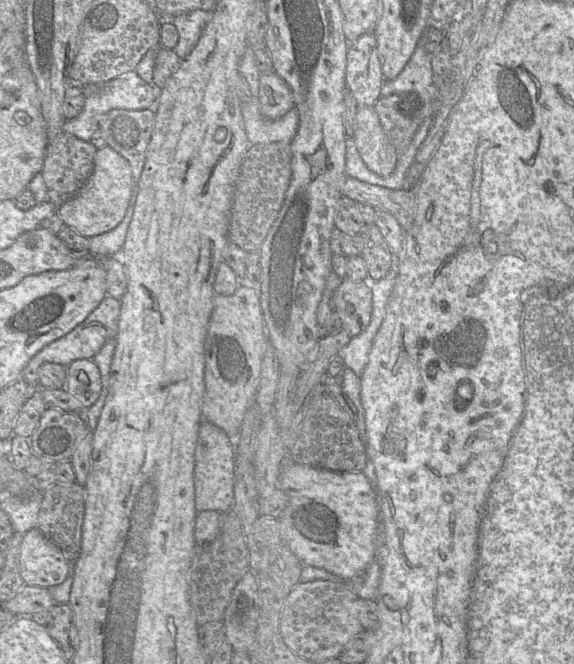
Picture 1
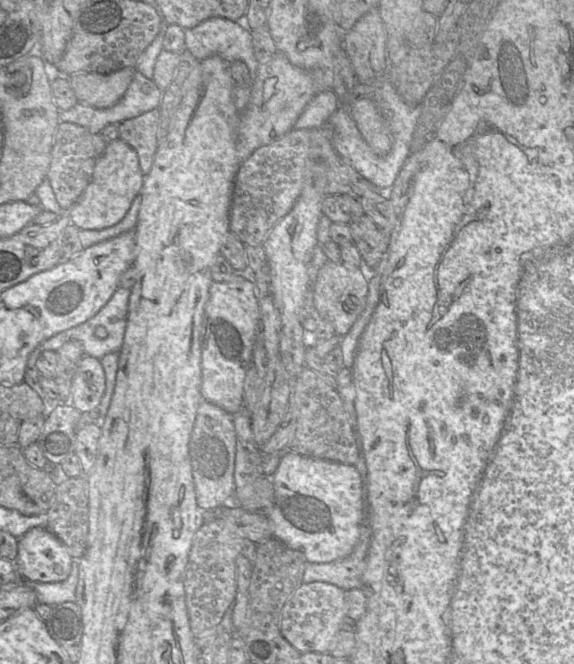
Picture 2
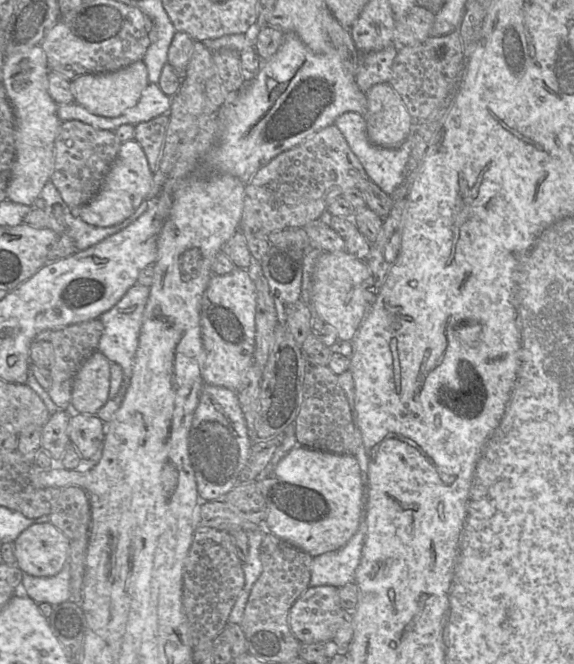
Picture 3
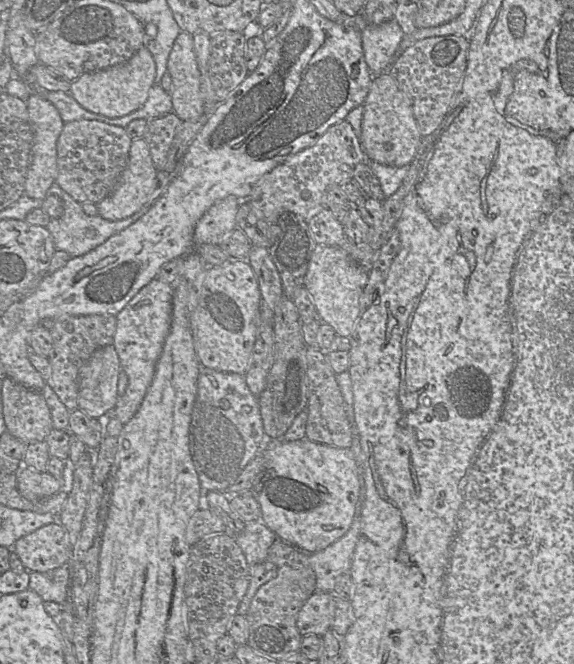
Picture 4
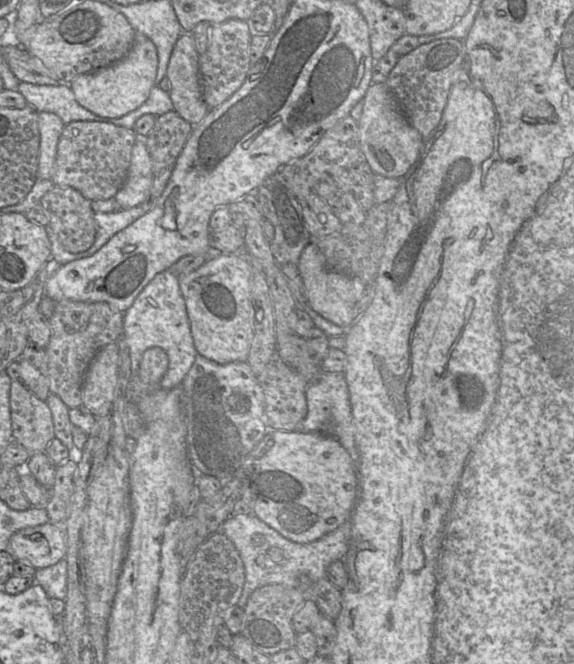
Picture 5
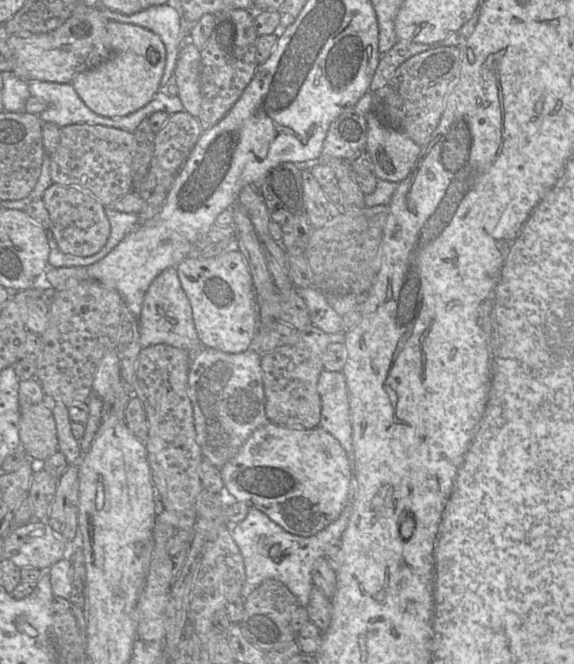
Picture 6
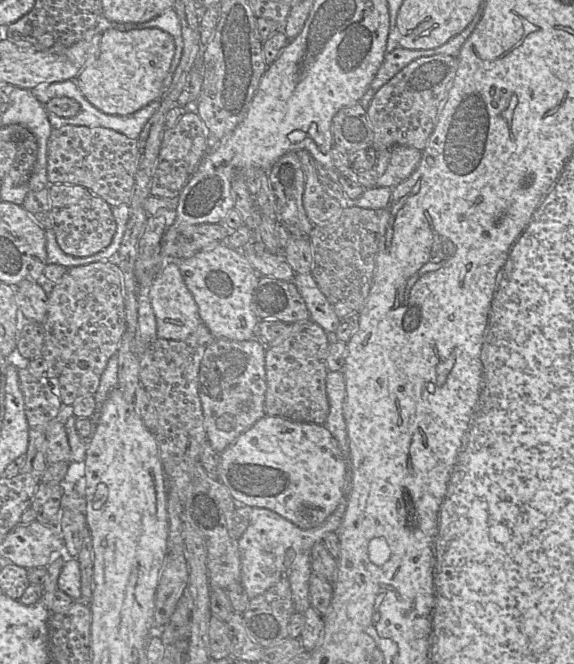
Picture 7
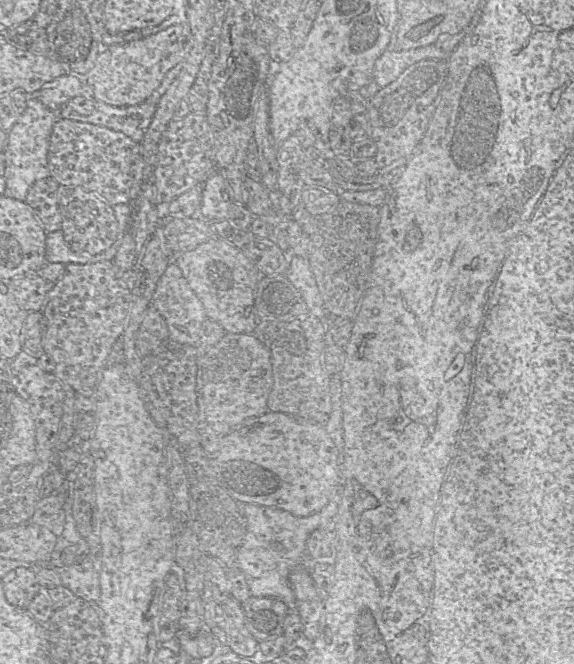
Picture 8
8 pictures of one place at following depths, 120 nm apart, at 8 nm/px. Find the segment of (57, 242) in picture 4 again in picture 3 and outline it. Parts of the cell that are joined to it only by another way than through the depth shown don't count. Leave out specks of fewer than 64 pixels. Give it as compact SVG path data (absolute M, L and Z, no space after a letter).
M50 180L43 187L39 197L45 201L43 210L48 216L48 228L58 235L66 234L71 237L78 251L85 250L125 229L147 209L151 202L147 199L143 200L132 215L117 225L97 227L73 216L70 208L64 203L59 191Z

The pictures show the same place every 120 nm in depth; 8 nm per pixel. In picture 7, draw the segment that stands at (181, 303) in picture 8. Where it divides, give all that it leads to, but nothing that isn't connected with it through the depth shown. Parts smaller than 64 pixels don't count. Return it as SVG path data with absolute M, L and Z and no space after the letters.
M165 261L151 284L148 297L156 318L157 338L184 341L201 323L197 304L174 261Z

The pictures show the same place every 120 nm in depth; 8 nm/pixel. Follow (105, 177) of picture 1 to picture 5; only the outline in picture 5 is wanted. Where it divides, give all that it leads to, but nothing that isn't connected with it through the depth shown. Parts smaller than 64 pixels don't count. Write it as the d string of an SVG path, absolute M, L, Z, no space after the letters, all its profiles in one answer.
M139 138L132 148L127 177L114 199L121 209L139 206L145 200L153 180L151 157L145 140Z

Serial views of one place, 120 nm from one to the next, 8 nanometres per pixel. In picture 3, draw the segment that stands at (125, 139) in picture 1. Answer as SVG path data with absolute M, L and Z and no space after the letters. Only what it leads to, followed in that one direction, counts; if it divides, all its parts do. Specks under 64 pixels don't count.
M162 114L135 125L133 139L141 145L152 172L158 169L168 124L168 114Z

